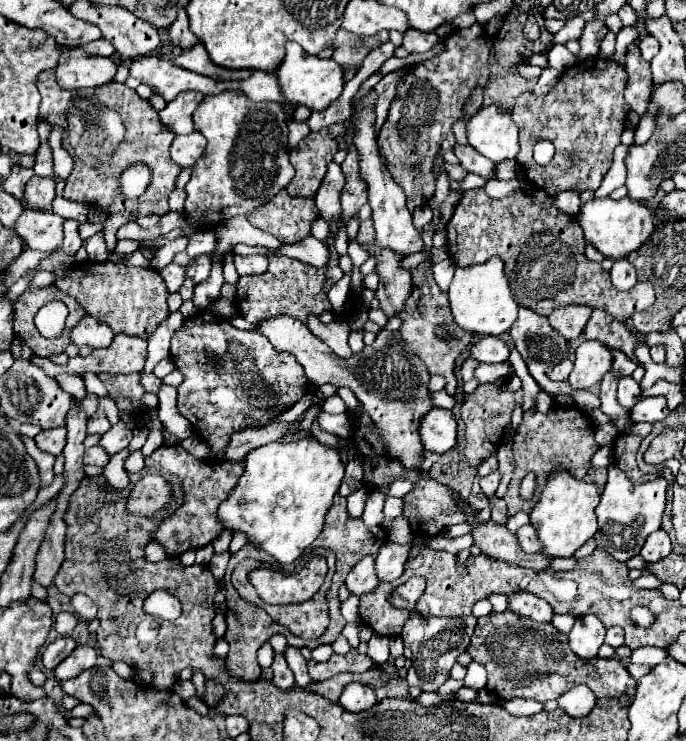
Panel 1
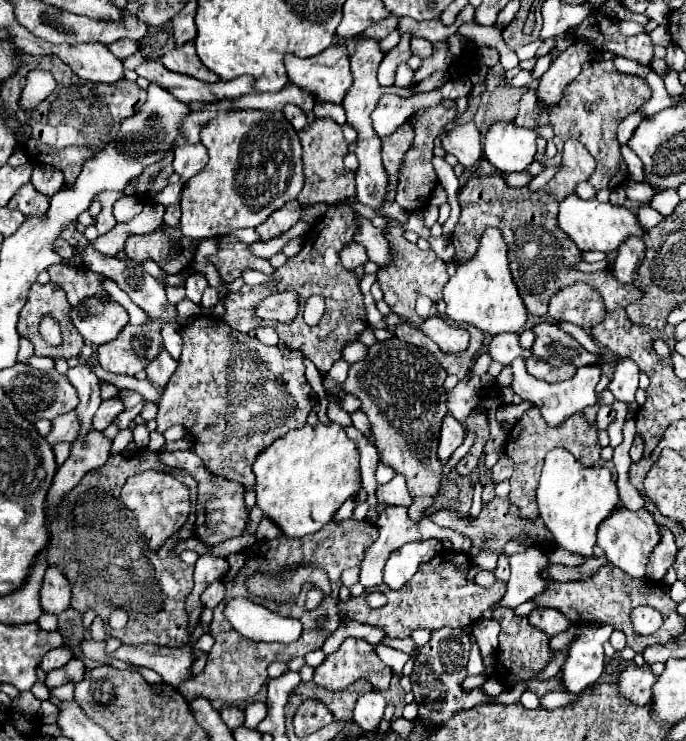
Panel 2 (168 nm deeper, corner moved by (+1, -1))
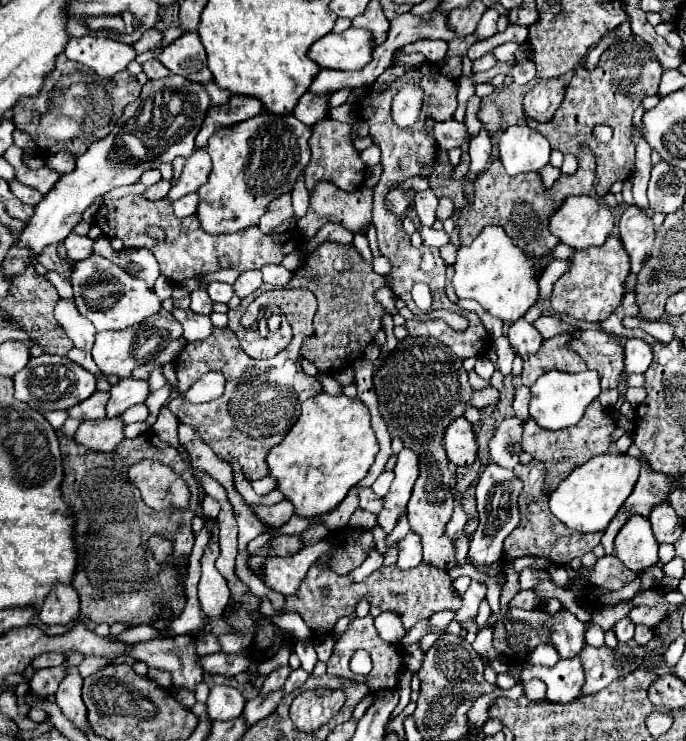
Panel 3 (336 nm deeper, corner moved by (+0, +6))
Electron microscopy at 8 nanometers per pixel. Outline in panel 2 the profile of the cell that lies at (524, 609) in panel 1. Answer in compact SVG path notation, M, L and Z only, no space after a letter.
M536 608L530 614L530 624L536 626L538 630L542 630L548 638L558 636L560 632L564 632L572 626L572 622L554 608Z

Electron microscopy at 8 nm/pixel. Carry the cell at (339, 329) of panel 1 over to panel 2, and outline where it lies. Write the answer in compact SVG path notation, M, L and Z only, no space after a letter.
M356 340L356 342L352 342L352 344L348 344L348 346L344 348L342 358L344 358L344 360L348 360L350 364L354 364L354 362L364 360L366 352L368 352L368 346L364 346L362 342L358 342L358 340Z

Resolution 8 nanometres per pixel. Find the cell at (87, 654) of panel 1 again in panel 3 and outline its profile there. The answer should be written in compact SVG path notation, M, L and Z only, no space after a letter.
M61 665L61 667L47 667L47 669L39 669L35 671L35 675L31 677L29 681L29 687L31 691L37 693L37 697L47 697L47 695L53 695L59 687L59 683L63 681L65 673L67 673L67 665Z

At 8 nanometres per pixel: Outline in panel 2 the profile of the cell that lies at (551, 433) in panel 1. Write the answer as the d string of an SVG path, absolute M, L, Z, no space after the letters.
M530 408L522 414L522 418L510 430L508 442L506 442L506 454L514 460L514 474L510 478L510 484L512 484L510 502L518 508L520 518L526 518L526 520L538 518L536 484L540 478L546 452L550 452L552 448L566 448L584 466L596 466L600 462L600 450L602 450L598 444L598 432L600 432L598 426L590 424L584 414L574 414L560 428L550 428L536 408Z

